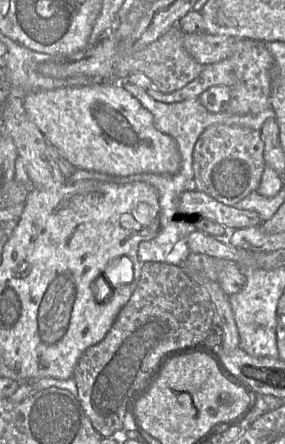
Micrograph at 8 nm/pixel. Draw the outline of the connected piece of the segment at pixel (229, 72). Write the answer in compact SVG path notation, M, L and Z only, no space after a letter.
M224 59L218 63L204 66L202 72L194 80L172 93L163 93L156 90L151 80L143 73L132 73L125 81L143 88L150 97L158 102L173 103L198 98L212 86L225 85L231 87L236 83L236 73L231 60Z

